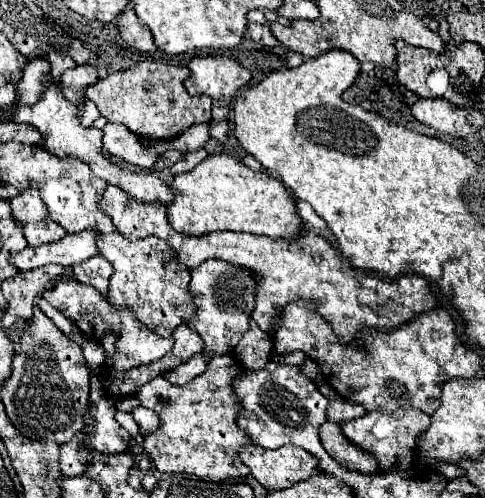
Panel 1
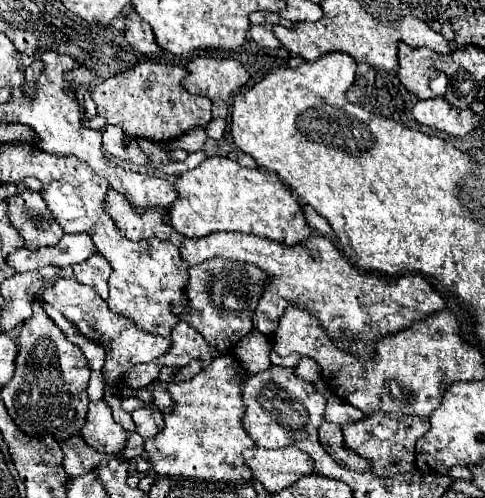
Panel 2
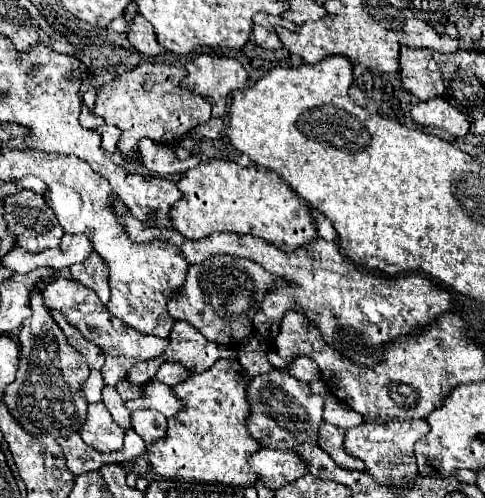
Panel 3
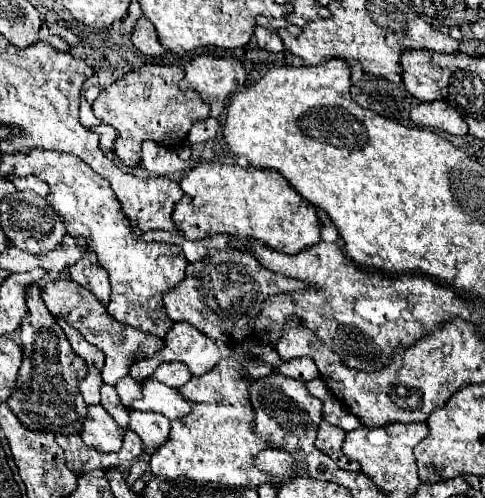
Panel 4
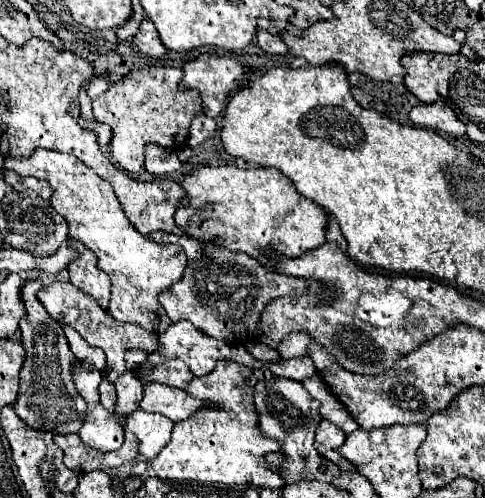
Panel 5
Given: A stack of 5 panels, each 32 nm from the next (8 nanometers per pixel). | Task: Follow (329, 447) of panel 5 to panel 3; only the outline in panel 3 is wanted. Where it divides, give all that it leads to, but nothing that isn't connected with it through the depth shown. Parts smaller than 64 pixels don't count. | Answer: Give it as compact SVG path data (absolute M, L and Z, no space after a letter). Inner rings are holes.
M322 422L322 424L320 424L320 430L318 430L318 440L316 440L316 444L318 444L324 452L328 452L328 456L330 456L340 468L346 468L346 470L364 470L364 466L362 466L356 458L352 458L352 456L348 456L348 454L344 452L344 448L342 448L342 430L340 430L340 428L336 428L336 426L328 424L328 422Z

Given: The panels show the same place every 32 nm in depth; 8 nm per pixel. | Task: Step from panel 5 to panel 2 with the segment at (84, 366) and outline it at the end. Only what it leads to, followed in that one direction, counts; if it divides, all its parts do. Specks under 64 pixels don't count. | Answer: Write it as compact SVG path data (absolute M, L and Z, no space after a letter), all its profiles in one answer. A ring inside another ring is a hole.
M92 370L90 374L90 380L88 380L88 400L90 402L98 402L102 400L102 390L104 390L104 378L102 378L102 372L98 370Z

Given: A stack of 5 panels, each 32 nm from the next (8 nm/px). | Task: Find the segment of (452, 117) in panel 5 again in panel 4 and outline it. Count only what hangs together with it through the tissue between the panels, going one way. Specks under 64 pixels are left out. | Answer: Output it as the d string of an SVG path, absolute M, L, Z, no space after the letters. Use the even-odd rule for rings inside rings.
M442 100L418 104L410 112L410 120L416 126L438 128L438 130L444 130L444 132L454 134L454 136L464 136L468 132L468 124L462 118L462 114L458 114L452 106L448 106Z

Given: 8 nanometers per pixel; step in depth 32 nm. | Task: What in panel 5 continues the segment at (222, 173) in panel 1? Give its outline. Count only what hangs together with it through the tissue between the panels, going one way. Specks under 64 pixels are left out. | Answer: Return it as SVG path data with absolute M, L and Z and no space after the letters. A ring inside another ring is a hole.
M200 166L184 182L186 198L176 210L176 224L196 240L220 240L222 248L244 252L270 268L274 256L298 258L326 242L330 216L302 196L278 168Z

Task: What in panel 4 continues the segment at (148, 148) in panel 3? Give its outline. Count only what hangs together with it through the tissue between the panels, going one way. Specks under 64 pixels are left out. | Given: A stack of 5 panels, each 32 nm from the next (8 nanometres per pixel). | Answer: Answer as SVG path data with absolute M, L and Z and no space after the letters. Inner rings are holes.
M147 140L142 144L142 166L154 176L166 176L182 168L192 168L194 162L184 162L176 156L176 151L166 146Z

